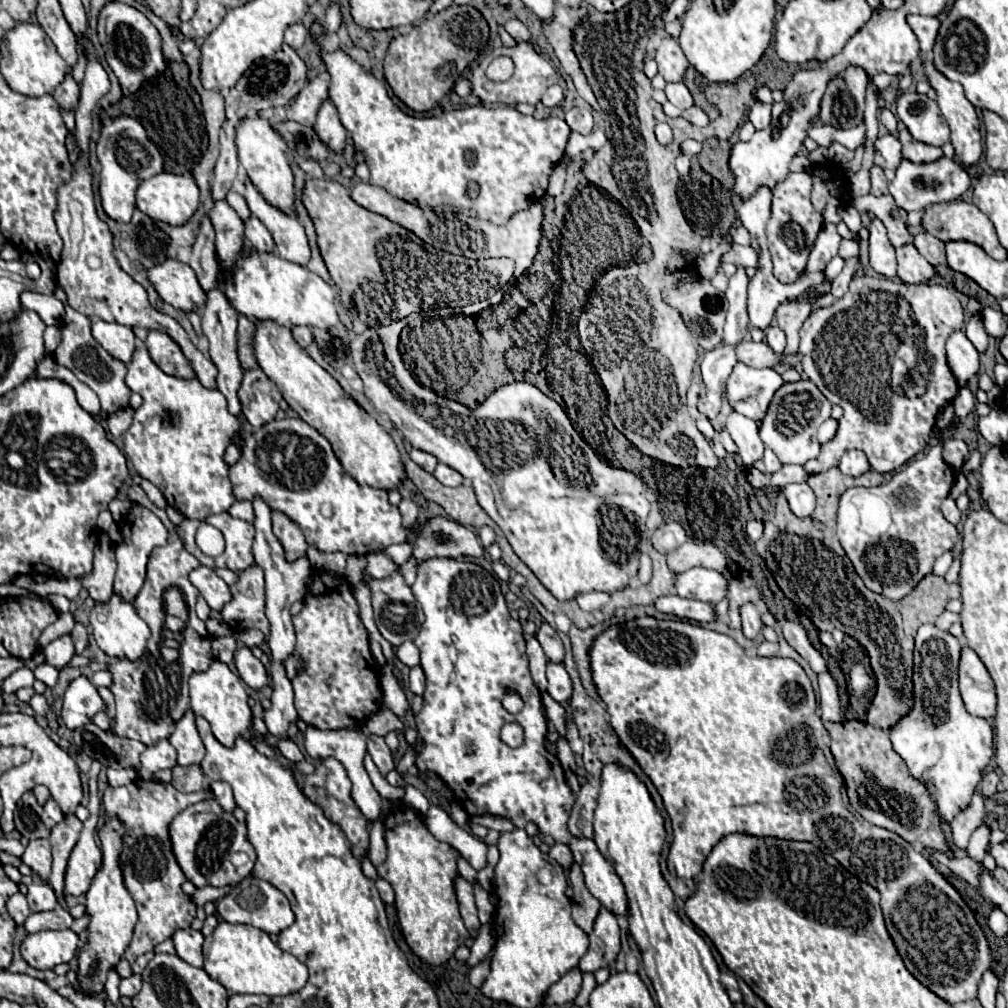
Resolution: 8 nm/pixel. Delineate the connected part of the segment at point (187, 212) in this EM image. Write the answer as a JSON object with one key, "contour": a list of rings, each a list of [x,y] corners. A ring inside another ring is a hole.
{"contour":[[[170,172],[156,174],[142,182],[136,194],[136,206],[154,220],[170,226],[186,224],[198,210],[200,190],[192,176],[176,176]]]}

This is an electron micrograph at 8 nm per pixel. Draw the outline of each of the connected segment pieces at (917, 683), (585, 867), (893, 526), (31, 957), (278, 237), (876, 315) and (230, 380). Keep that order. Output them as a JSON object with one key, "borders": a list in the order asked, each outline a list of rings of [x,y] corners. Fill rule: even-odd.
{"borders":[[[[922,624],[918,628],[916,650],[914,650],[914,698],[916,702],[914,702],[912,712],[890,730],[894,752],[904,758],[910,774],[914,774],[914,778],[920,778],[926,784],[932,784],[936,788],[932,796],[938,804],[938,812],[942,814],[942,820],[946,822],[952,822],[954,814],[964,810],[970,804],[976,784],[982,780],[982,772],[994,754],[990,724],[984,718],[970,716],[960,698],[960,690],[958,690],[960,650],[962,646],[958,638],[954,638],[950,632],[940,630],[934,624]]],[[[436,558],[422,562],[416,582],[412,586],[412,594],[420,602],[426,616],[418,636],[414,638],[414,644],[420,650],[420,666],[426,674],[424,708],[416,716],[418,734],[426,742],[426,748],[416,758],[418,770],[438,774],[454,794],[454,800],[470,816],[502,816],[520,828],[524,828],[528,822],[534,822],[538,826],[542,842],[546,842],[548,846],[566,844],[572,850],[574,862],[582,868],[586,886],[594,894],[594,898],[598,898],[602,906],[606,906],[610,912],[626,914],[628,898],[618,874],[614,874],[614,866],[606,858],[602,858],[592,838],[576,838],[568,830],[568,818],[576,796],[566,782],[560,760],[544,746],[546,722],[542,722],[540,690],[532,682],[528,670],[522,626],[518,620],[510,618],[498,580],[474,562]],[[506,692],[516,692],[522,696],[524,708],[518,714],[510,714],[508,710],[504,710],[502,696]],[[508,722],[516,722],[524,730],[524,742],[520,748],[510,748],[500,740],[500,730]]],[[[932,446],[922,458],[910,460],[906,468],[896,472],[890,482],[874,488],[848,488],[842,494],[838,510],[838,540],[852,560],[858,576],[870,590],[886,594],[894,600],[904,598],[928,572],[932,572],[936,558],[956,544],[958,532],[940,512],[940,504],[950,494],[952,484],[954,468],[944,462],[942,446]]],[[[42,930],[28,934],[20,946],[22,958],[38,970],[54,968],[62,962],[70,962],[78,952],[78,934],[66,930]]],[[[246,182],[246,194],[244,194],[250,212],[270,230],[274,242],[276,242],[276,256],[290,260],[294,264],[306,266],[310,260],[310,244],[306,238],[306,232],[302,224],[296,218],[286,218],[280,210],[274,210],[254,188],[252,182]]],[[[856,276],[850,282],[844,298],[836,300],[832,306],[816,308],[800,330],[798,352],[804,356],[802,368],[808,374],[808,378],[822,390],[822,394],[830,398],[832,404],[840,404],[844,408],[844,416],[840,418],[836,438],[830,440],[828,444],[822,444],[822,452],[816,460],[804,464],[806,472],[818,474],[838,466],[840,456],[852,448],[862,450],[868,456],[872,470],[882,474],[900,468],[912,456],[922,452],[930,442],[936,414],[944,404],[954,400],[954,394],[958,394],[958,382],[952,376],[946,362],[944,342],[952,332],[960,330],[962,324],[964,324],[962,304],[948,288],[940,284],[904,284],[888,278],[870,278],[870,276],[860,278]]],[[[224,278],[218,280],[212,290],[208,290],[208,302],[206,302],[206,308],[202,312],[202,330],[206,332],[206,336],[210,340],[210,358],[212,358],[212,362],[218,368],[218,390],[226,396],[228,410],[232,414],[240,416],[242,408],[240,408],[240,400],[236,396],[238,386],[240,386],[242,376],[244,376],[244,370],[242,370],[242,366],[238,362],[238,356],[236,356],[236,326],[238,326],[238,316],[240,314],[230,304],[230,300],[226,298],[226,294],[220,290],[222,282],[224,282]]]]}

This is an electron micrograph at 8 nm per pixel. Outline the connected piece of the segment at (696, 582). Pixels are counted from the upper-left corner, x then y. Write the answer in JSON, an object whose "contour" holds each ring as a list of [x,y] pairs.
{"contour":[[[692,568],[676,576],[676,594],[682,598],[694,598],[710,604],[718,604],[728,590],[728,578],[716,570]]]}

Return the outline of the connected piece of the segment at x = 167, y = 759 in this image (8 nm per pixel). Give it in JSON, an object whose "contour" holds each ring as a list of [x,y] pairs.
{"contour":[[[158,740],[156,744],[146,746],[146,750],[140,754],[140,762],[140,776],[150,780],[154,772],[176,766],[176,750],[168,740]]]}

